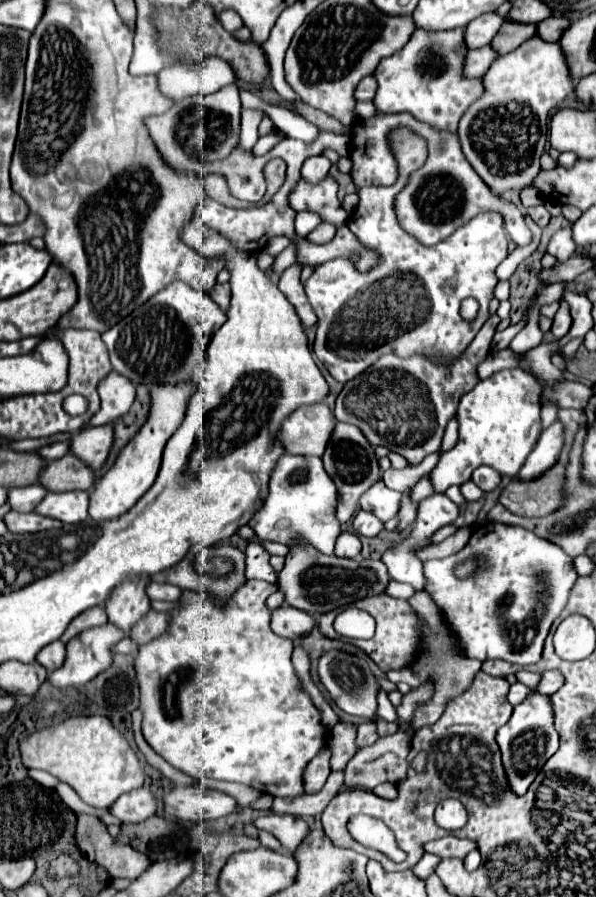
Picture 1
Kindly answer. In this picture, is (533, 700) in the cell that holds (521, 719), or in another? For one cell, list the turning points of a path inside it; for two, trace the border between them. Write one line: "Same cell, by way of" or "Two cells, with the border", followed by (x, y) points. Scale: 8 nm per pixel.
Same cell, by way of (523, 722), (539, 713)

